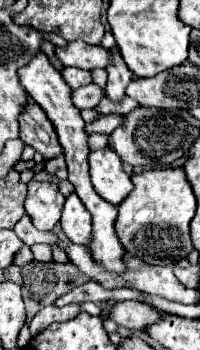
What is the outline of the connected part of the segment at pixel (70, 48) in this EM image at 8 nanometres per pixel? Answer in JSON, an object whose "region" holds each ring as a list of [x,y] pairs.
{"region":[[[69,42],[67,48],[55,48],[57,58],[63,66],[77,66],[81,70],[95,70],[95,68],[107,68],[113,64],[111,50],[103,46],[89,46],[85,42]]]}

